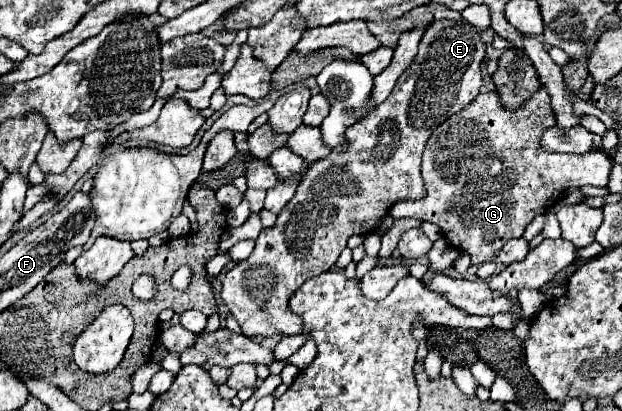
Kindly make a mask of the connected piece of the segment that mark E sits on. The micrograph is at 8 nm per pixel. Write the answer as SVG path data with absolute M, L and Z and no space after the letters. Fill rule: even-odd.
M441 20L423 34L419 54L415 56L411 70L399 80L397 88L393 88L389 98L379 104L373 116L367 116L361 124L349 128L349 152L331 152L327 158L317 160L315 168L305 174L305 180L301 180L301 188L297 188L293 200L289 200L289 204L279 212L275 224L259 234L251 256L237 262L225 274L221 298L237 318L245 336L267 338L273 334L303 334L301 316L289 310L289 298L303 286L303 282L327 272L337 262L353 234L371 234L377 220L387 216L393 204L401 200L419 200L425 196L425 184L421 178L421 156L425 142L429 140L433 128L475 100L481 88L479 66L483 58L485 44L471 24Z

